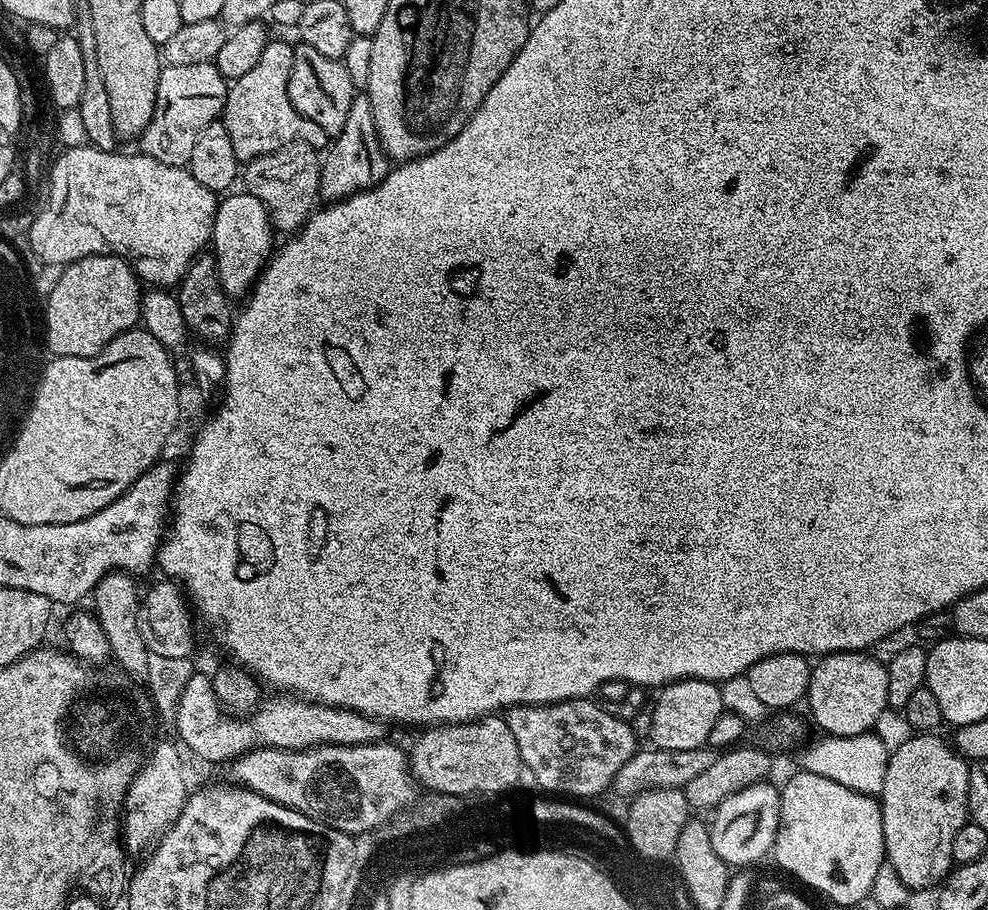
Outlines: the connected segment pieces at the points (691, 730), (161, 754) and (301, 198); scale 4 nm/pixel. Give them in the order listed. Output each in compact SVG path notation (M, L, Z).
M675 680L659 689L656 705L650 708L654 718L651 743L662 750L694 750L707 745L710 729L724 713L719 683L711 680Z
M168 738L160 741L144 772L134 772L131 777L132 782L124 796L124 818L120 820L122 843L131 855L148 847L151 849L180 817L182 806L187 800L188 789L186 790L179 747L174 742L173 744Z
M291 144L282 150L274 150L243 165L243 191L254 194L254 198L266 206L272 227L277 233L295 234L318 207L321 163L321 153L305 144Z

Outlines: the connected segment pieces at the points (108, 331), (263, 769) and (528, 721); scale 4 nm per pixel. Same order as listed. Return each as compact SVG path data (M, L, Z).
M87 256L75 260L63 269L58 284L46 297L42 332L48 335L48 348L53 357L58 356L97 356L116 336L121 336L141 323L140 301L142 284L132 265L120 256Z
M390 741L378 743L355 744L322 744L312 748L285 749L261 748L246 752L231 761L231 779L241 787L260 793L271 801L278 802L288 809L298 810L308 818L314 818L319 824L359 836L362 832L379 829L386 821L407 808L415 800L418 788L412 777L407 753L404 753Z
M595 699L563 700L557 704L523 704L521 708L507 709L506 719L514 742L518 742L520 758L525 769L536 775L536 780L548 794L559 794L564 798L600 796L608 792L618 770L638 751L638 741L629 721L606 714L604 707Z

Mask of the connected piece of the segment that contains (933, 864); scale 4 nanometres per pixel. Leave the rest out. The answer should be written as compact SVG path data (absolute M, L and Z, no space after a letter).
M912 734L909 740L891 749L886 766L885 781L878 795L882 830L884 831L884 855L889 867L896 872L907 889L932 888L943 881L952 871L954 861L954 834L969 823L968 777L969 761L965 760L951 743L948 744L940 734Z

